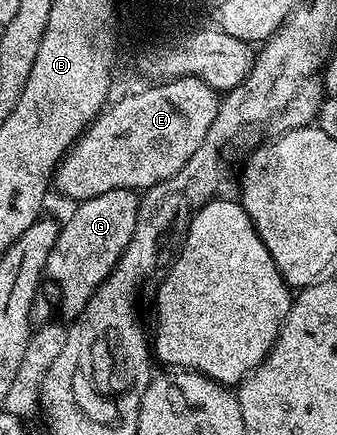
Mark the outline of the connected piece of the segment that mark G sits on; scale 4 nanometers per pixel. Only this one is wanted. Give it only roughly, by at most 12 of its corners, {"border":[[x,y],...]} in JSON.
{"border":[[141,196],[75,206],[46,259],[60,313],[79,318],[133,238]]}

